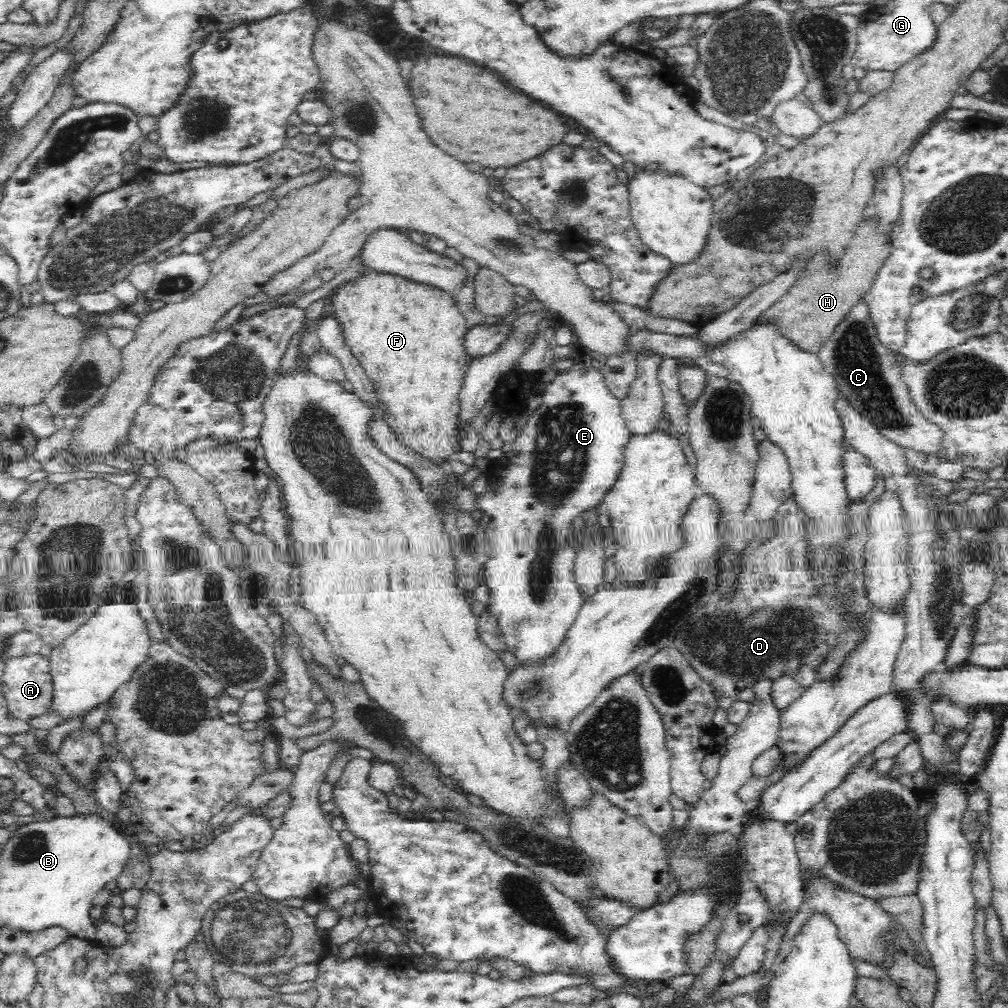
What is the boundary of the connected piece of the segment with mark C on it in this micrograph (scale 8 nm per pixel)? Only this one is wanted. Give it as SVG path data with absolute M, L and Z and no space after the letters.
M865 298L850 308L830 338L816 353L825 369L834 377L841 396L888 439L904 448L934 456L940 449L942 431L932 425L916 408L903 381L903 360L900 352L890 352L877 337Z

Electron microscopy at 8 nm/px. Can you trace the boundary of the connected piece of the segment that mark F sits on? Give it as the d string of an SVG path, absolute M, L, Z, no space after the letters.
M367 271L360 278L352 280L352 282L342 282L336 286L328 297L327 313L334 315L336 321L342 329L342 337L346 347L354 355L354 358L361 364L365 373L370 376L370 380L374 383L374 390L377 394L377 406L384 413L384 420L390 430L398 435L402 444L406 444L408 448L415 450L428 460L442 463L446 465L448 458L461 451L461 446L456 443L456 426L458 426L458 412L460 412L460 403L458 403L458 392L462 386L468 364L466 363L466 347L465 336L468 332L469 318L462 312L460 306L454 300L454 292L450 290L442 290L434 285L425 283L416 283L409 279L402 278L398 275L382 273L378 271Z

